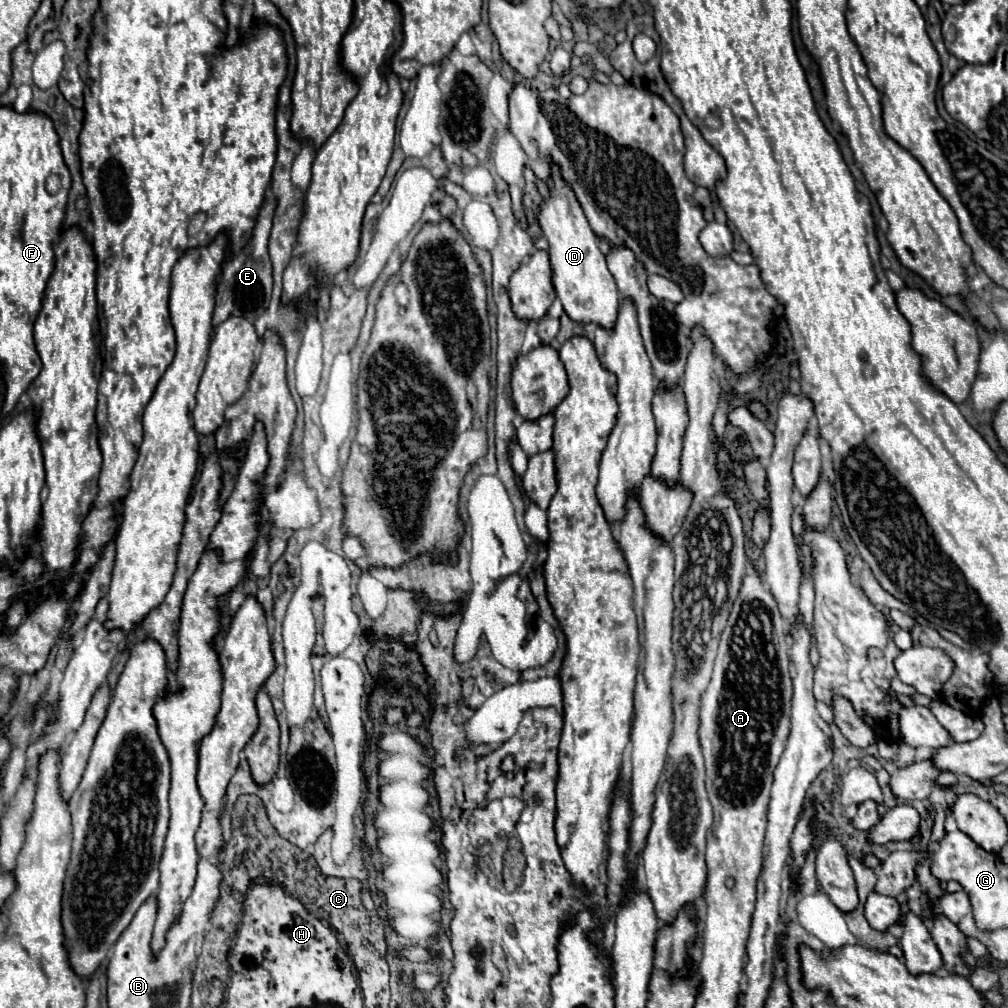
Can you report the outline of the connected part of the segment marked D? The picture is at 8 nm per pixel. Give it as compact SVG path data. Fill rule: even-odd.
M550 162L550 184L546 184L546 196L538 208L538 222L544 238L550 244L550 264L552 264L552 282L556 296L560 298L566 314L578 322L596 322L604 328L614 326L620 294L614 282L614 276L606 268L604 254L598 248L598 238L592 232L580 202L576 200L568 182L560 176L560 166Z

